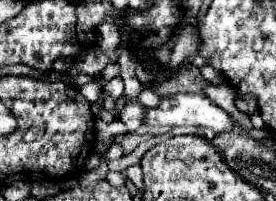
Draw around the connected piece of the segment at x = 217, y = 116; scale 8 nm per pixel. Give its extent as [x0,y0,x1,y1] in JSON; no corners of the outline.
[145,94,231,134]

